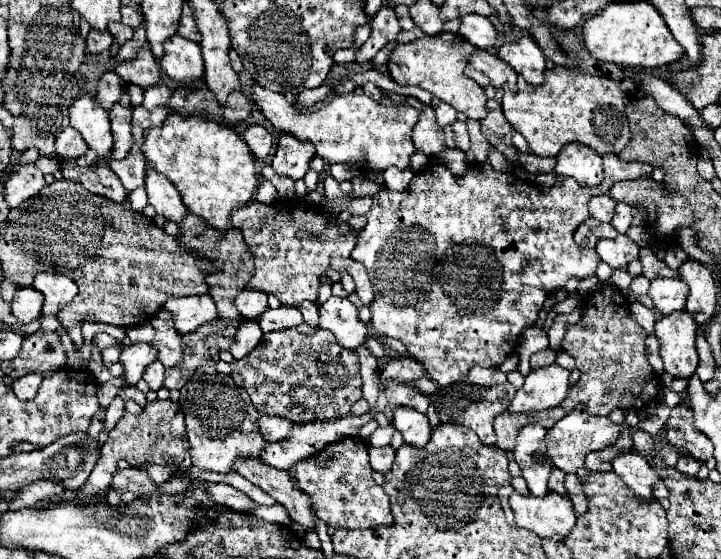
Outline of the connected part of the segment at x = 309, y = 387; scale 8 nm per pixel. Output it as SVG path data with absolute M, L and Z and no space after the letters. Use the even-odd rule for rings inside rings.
M301 323L287 331L273 331L263 335L261 343L243 359L231 363L233 381L247 389L249 399L255 409L263 415L283 417L291 423L313 423L313 421L335 421L349 415L351 405L361 399L361 371L359 371L359 355L355 351L343 349L333 333L327 333L319 327L311 327Z

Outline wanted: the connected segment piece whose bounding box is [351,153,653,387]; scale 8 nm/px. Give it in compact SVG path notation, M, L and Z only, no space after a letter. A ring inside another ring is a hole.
M611 153L603 155L603 163L605 163L605 179L595 185L595 187L583 187L577 181L573 181L573 177L557 177L555 185L547 191L543 191L536 184L524 182L513 173L503 173L494 170L489 163L481 163L481 165L471 165L469 171L465 173L465 177L455 177L443 163L433 163L427 169L423 169L423 173L417 173L409 185L409 191L391 191L391 189L383 189L381 193L377 193L373 197L375 205L373 209L365 215L367 217L367 225L365 231L359 233L357 245L351 253L351 259L361 261L367 267L367 273L371 277L373 283L373 291L375 291L375 299L371 303L371 323L373 327L385 335L385 337L393 337L399 339L411 357L415 357L417 361L423 363L423 367L427 369L429 377L433 381L437 381L441 387L449 385L449 383L459 383L465 379L465 375L469 373L471 367L481 365L481 367L497 367L501 365L513 351L517 345L519 335L533 327L537 321L537 315L545 303L545 299L555 291L565 287L569 277L579 277L579 279L587 279L591 275L595 275L597 265L601 263L601 257L597 255L597 251L591 249L581 249L579 245L575 245L573 241L573 233L579 227L579 223L583 223L585 219L589 219L589 211L587 211L587 203L593 195L601 195L607 193L611 189L613 183L623 181L623 179L635 179L643 173L651 173L653 167L647 163L619 163L617 157L613 157Z

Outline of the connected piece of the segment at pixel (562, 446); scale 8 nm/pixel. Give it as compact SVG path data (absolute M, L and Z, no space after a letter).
M579 405L567 417L559 419L559 423L551 431L547 431L547 453L557 469L561 469L563 473L577 473L577 469L583 467L587 453L615 445L619 435L621 427L613 423L609 417L593 417L585 411L585 407Z

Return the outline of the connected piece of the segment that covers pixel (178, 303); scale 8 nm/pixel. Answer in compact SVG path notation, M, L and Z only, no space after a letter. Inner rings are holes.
M191 295L191 297L171 297L165 305L175 319L175 329L179 333L191 333L203 323L215 321L217 309L209 295Z

